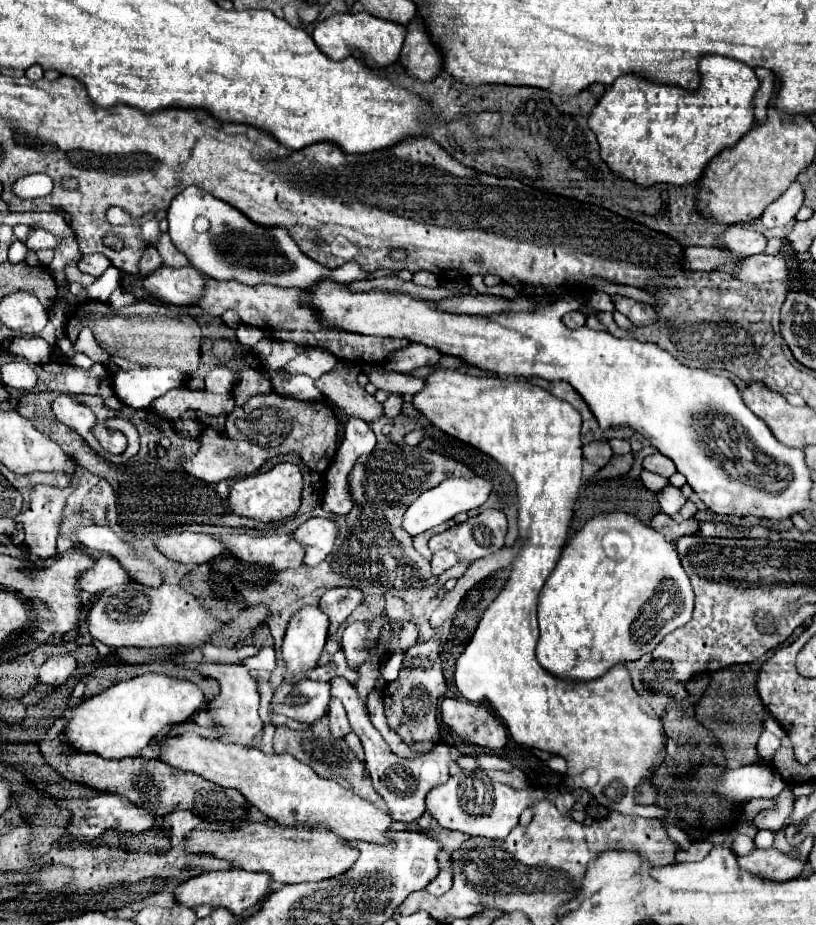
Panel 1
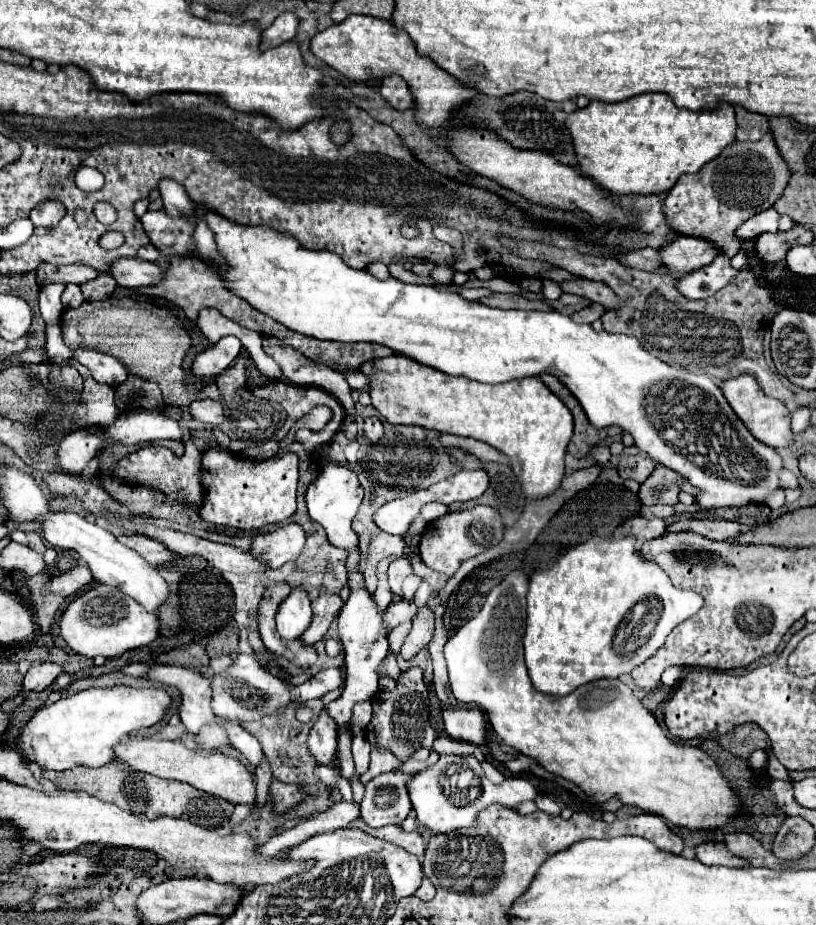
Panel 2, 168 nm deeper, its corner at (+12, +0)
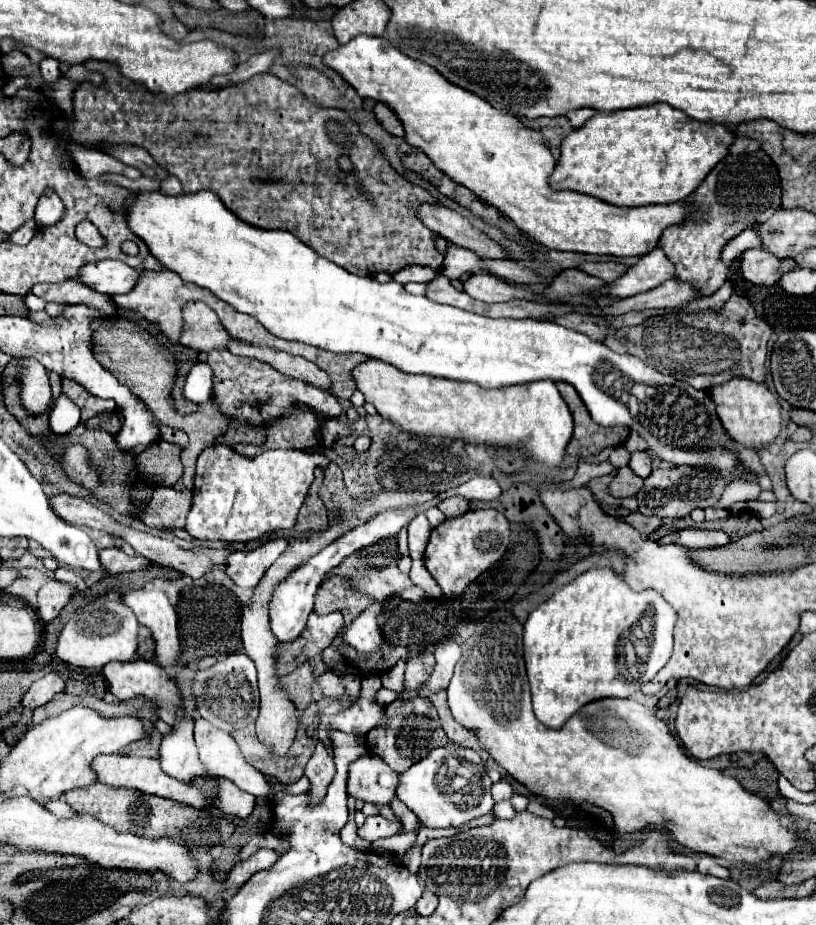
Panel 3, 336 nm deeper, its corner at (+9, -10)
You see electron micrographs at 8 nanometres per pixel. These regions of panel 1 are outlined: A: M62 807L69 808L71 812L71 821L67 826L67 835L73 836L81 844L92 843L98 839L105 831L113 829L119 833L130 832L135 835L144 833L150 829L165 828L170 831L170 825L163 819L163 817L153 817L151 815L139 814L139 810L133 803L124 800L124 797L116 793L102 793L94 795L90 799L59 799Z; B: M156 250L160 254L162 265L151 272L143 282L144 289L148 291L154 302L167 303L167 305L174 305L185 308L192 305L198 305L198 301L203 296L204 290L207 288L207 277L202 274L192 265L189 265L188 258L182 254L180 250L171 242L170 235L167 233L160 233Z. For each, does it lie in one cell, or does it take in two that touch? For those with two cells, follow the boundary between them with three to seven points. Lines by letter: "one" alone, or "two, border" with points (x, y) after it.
A: one
B: two, border (162, 265), (171, 267), (189, 265)

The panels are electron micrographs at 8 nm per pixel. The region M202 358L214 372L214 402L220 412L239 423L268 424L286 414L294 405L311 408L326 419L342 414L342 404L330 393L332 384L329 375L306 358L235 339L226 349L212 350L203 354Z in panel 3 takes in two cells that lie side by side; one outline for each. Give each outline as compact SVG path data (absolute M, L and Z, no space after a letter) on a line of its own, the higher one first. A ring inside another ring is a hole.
M235 339L231 341L226 350L235 356L254 358L254 360L264 362L283 374L283 377L306 382L324 392L331 391L332 384L329 375L320 370L314 362L301 356L293 356L282 350L270 348L270 346L251 345Z
M212 350L203 354L214 372L213 400L220 412L239 423L264 425L286 414L294 405L311 408L321 417L334 419L342 413L342 404L333 393L324 392L306 382L283 377L272 366L254 358L235 356L229 350Z

